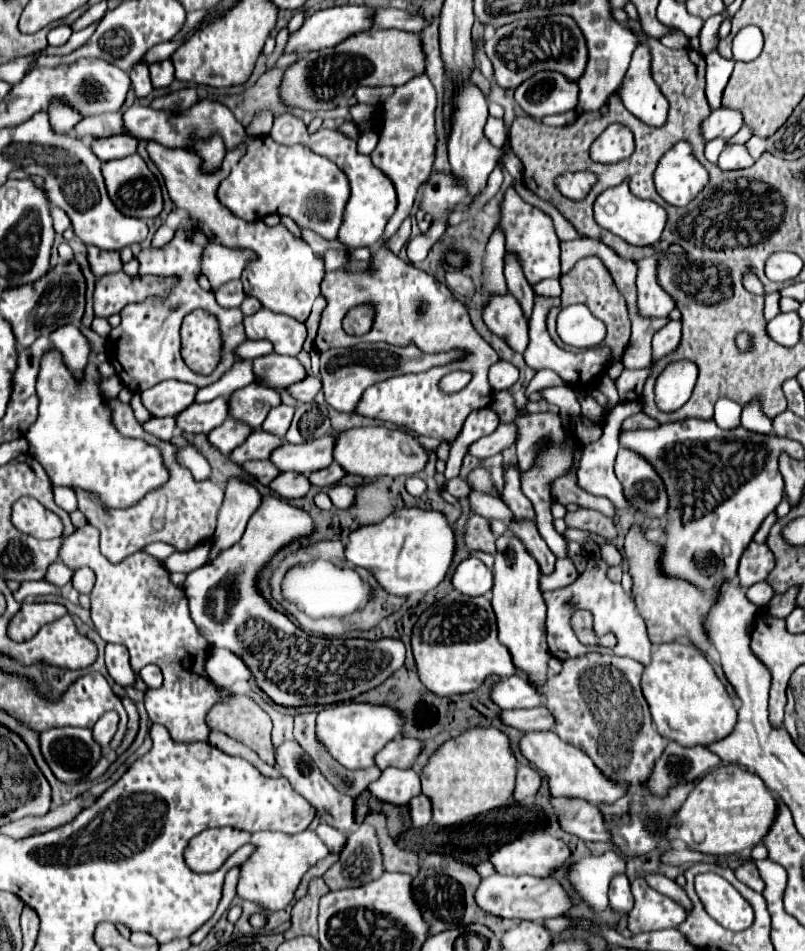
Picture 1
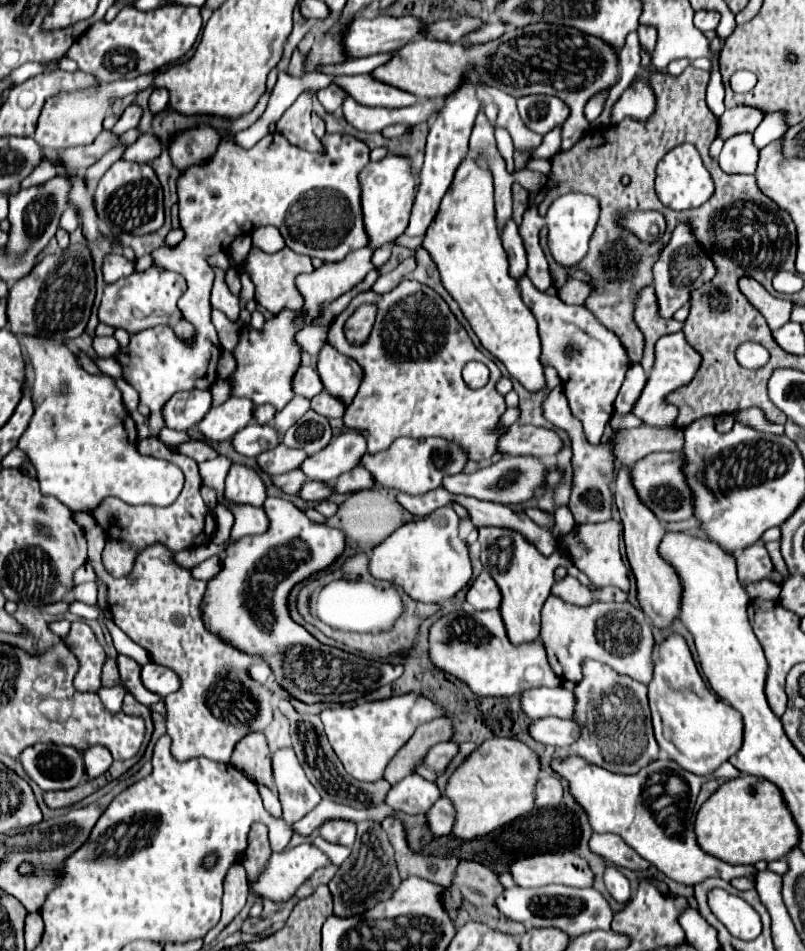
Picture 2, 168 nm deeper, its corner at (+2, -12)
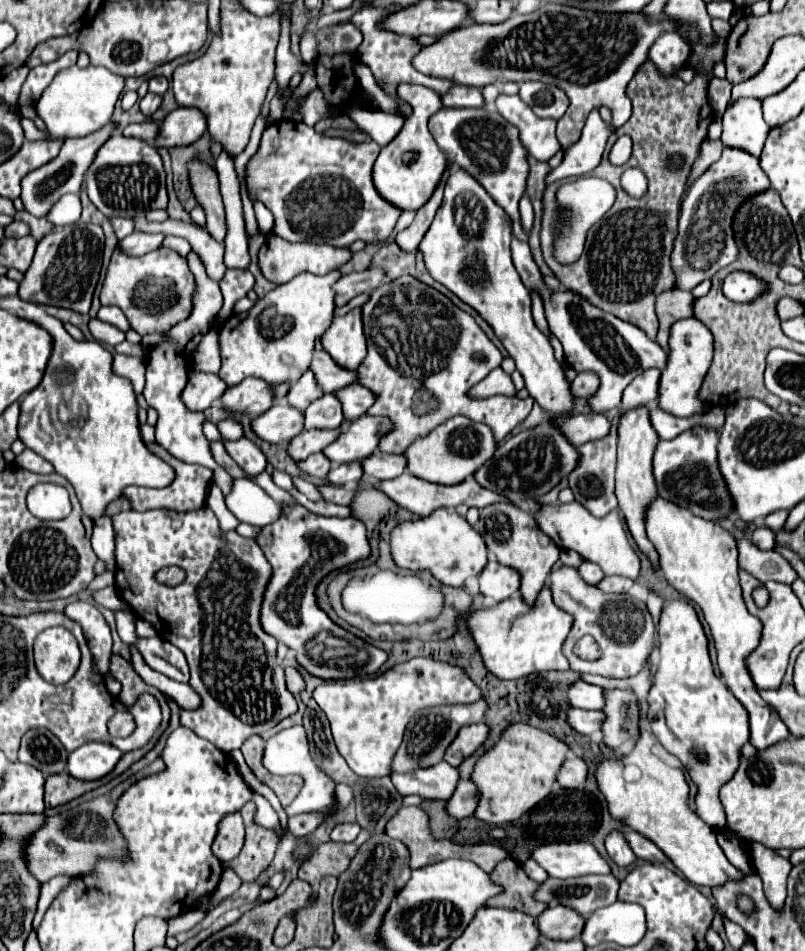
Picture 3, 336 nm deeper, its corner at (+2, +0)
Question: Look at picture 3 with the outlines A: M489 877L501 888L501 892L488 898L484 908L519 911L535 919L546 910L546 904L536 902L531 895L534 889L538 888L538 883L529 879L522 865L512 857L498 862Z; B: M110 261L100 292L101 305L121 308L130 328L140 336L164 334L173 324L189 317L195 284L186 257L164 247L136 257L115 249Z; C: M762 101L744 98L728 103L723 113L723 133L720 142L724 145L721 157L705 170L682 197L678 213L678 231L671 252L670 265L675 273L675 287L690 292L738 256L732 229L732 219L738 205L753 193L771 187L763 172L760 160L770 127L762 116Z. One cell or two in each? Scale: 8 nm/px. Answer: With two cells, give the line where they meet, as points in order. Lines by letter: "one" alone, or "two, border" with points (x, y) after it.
A: one
B: one
C: two, border (724, 147), (741, 149), (757, 159)

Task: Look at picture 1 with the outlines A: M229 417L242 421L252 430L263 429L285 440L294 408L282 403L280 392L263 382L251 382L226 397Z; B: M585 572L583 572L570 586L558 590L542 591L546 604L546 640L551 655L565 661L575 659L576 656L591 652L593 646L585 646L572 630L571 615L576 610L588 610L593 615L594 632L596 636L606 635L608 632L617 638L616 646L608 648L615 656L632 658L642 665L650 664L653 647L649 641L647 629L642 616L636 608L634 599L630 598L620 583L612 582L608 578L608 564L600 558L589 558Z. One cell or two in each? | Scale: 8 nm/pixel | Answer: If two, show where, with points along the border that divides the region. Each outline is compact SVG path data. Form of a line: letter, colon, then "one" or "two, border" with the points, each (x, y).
A: two, border (282, 403), (273, 407), (266, 414), (260, 424), (261, 428)
B: one

